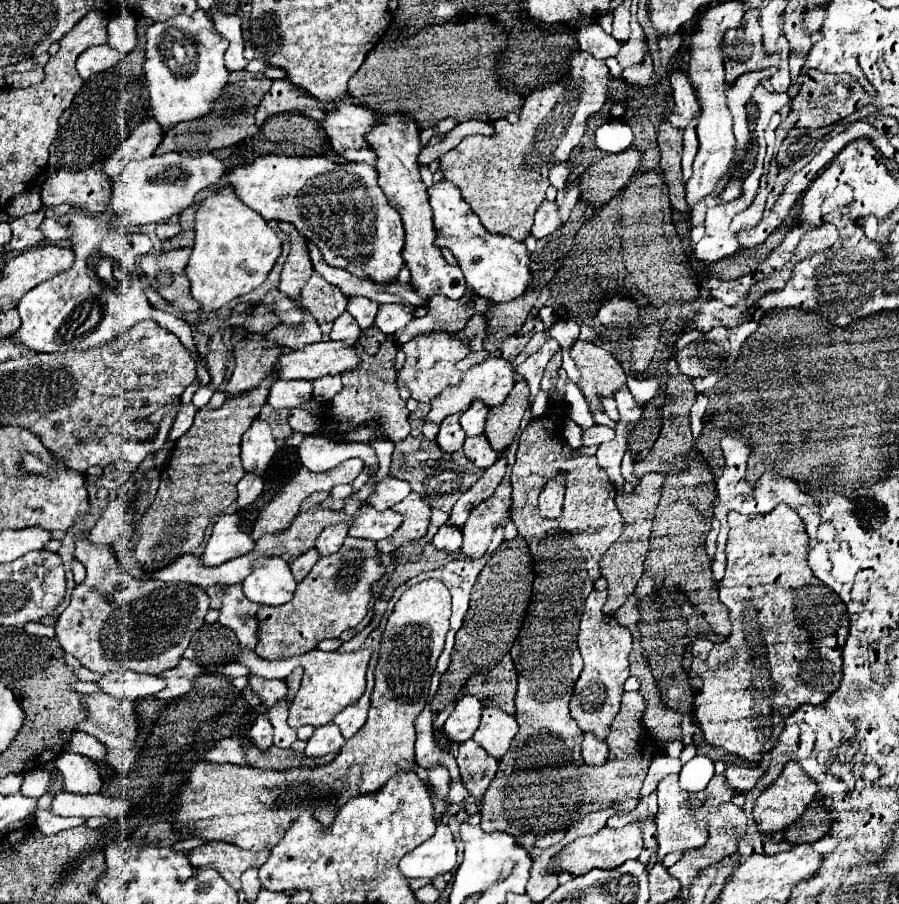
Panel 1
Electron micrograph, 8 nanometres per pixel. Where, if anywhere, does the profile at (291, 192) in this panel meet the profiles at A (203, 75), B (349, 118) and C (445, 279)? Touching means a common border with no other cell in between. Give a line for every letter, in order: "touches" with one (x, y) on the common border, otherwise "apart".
A: apart
B: touches (359, 162)
C: touches (396, 210)

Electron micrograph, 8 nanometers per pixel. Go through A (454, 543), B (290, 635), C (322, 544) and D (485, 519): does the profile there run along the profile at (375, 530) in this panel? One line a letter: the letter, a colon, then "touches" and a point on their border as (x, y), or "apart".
A: apart
B: touches (362, 538)
C: touches (348, 527)
D: apart

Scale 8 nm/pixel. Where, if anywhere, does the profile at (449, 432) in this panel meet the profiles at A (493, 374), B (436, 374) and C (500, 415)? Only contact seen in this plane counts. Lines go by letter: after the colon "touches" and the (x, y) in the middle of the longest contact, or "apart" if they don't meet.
A: touches (449, 415)
B: apart
C: apart

